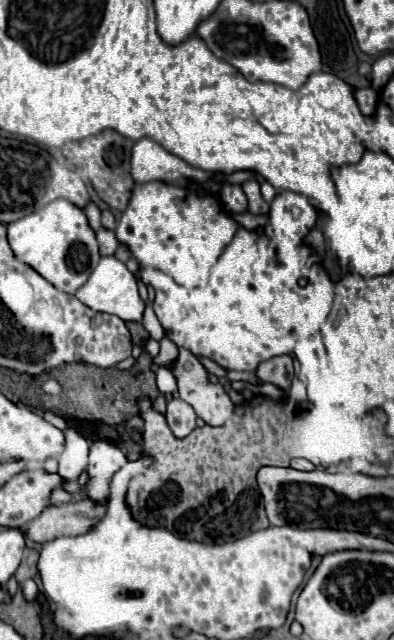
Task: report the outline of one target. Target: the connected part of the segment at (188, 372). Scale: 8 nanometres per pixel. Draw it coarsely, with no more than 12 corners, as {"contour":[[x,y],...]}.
{"contour":[[188,349],[170,371],[180,399],[204,423],[220,427],[234,411],[222,385]]}

